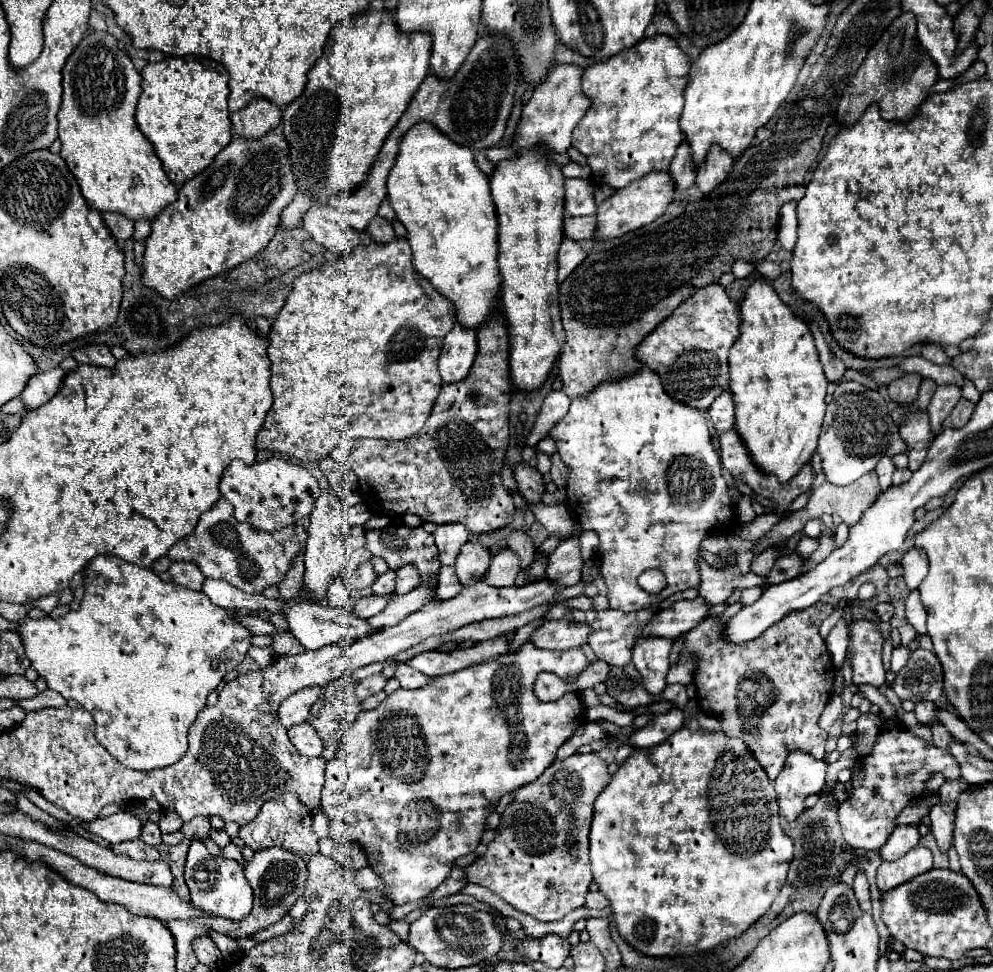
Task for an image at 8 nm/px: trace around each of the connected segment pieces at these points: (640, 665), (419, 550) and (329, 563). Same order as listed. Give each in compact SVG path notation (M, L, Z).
M650 637L650 639L638 639L634 647L634 665L638 673L642 675L642 685L650 695L654 695L654 701L660 701L660 695L666 689L666 675L670 669L670 639Z
M388 525L382 529L366 529L366 549L376 555L382 557L390 569L400 569L404 565L414 565L418 567L420 573L420 583L424 583L428 577L438 575L440 571L440 561L438 561L438 553L434 547L434 537L430 533L426 533L422 527L406 527L406 525Z
M322 493L314 505L314 511L310 513L310 527L308 531L308 541L306 541L306 571L304 571L304 589L312 595L314 603L324 601L326 589L334 577L338 577L346 565L348 565L348 549L346 541L342 537L342 519L344 511L340 505L340 499L330 493Z

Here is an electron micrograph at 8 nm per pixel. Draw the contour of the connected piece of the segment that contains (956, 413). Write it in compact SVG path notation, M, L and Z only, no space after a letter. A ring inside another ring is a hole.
M960 399L958 405L952 409L952 413L944 419L942 427L944 429L948 429L948 427L954 427L954 429L956 427L964 427L970 421L972 413L974 413L974 403L968 401L968 399Z

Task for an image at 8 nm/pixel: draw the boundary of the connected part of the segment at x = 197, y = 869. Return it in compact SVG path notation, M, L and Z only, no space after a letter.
M192 841L186 859L186 885L190 889L190 899L196 907L202 907L208 915L224 917L230 921L244 919L252 909L252 887L248 885L242 865L238 861L214 857L208 853L202 841Z

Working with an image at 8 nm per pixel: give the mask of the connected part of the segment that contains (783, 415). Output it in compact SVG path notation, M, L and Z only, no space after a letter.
M754 281L746 291L746 299L742 301L740 311L742 311L740 337L736 339L728 355L730 393L736 411L734 429L738 437L744 441L754 465L764 473L776 475L780 483L786 483L806 463L810 463L812 455L816 453L816 443L826 411L824 399L828 381L818 361L818 351L808 325L802 319L794 317L790 307L786 307L780 301L772 285L768 285L766 281Z

